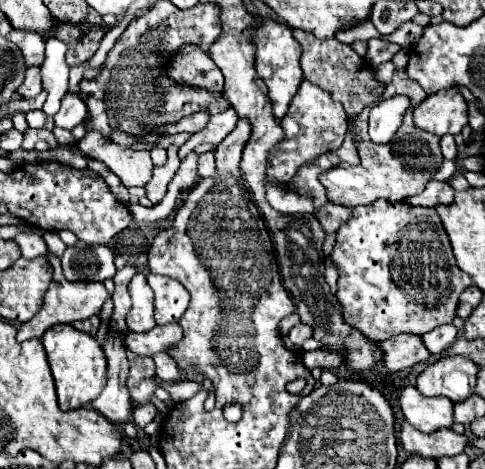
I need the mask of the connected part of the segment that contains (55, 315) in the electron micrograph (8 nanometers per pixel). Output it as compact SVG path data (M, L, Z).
M46 254L46 258L50 260L52 268L54 268L54 280L50 282L50 288L46 292L46 298L44 298L44 306L40 308L40 312L28 320L28 324L24 322L16 334L16 340L18 342L24 342L24 340L30 340L30 338L42 338L42 334L50 328L50 326L56 326L56 324L72 324L76 320L86 320L90 318L92 314L98 314L100 312L100 306L106 302L108 298L108 290L104 288L104 284L100 282L92 282L92 284L82 284L82 282L68 282L62 274L62 268L60 268L60 262L58 262L58 256L54 254Z

